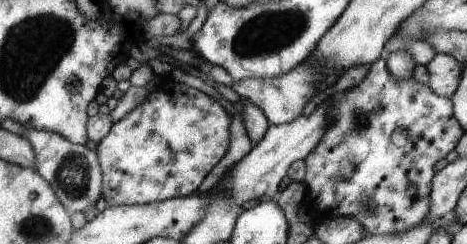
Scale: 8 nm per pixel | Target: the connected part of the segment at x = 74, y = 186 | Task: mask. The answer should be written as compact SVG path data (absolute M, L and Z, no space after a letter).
M26 129L21 135L29 141L34 151L36 171L41 171L53 187L57 187L57 195L61 195L61 203L69 207L69 211L83 212L90 205L95 205L102 196L102 169L96 150L83 144L74 144L62 135L49 130Z

